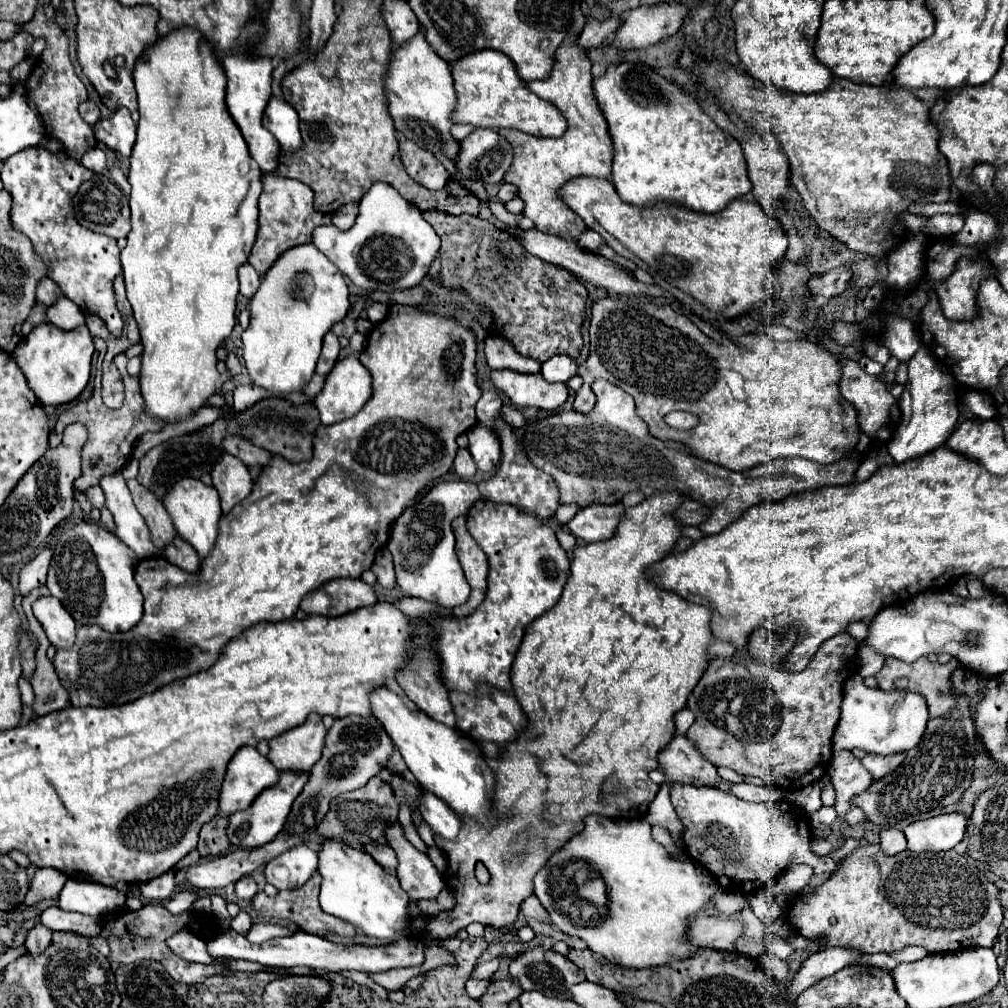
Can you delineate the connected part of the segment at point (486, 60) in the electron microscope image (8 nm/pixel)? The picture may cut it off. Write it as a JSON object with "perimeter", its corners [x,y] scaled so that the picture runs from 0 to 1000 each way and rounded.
{"perimeter":[[[470,51],[448,64],[452,106],[446,114],[448,122],[466,122],[470,126],[496,128],[506,126],[524,134],[554,136],[562,130],[562,118],[548,102],[536,98],[520,86],[506,59],[494,51]]]}

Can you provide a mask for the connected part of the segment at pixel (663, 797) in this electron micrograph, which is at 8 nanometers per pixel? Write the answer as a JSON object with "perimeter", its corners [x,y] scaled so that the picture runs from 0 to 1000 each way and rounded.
{"perimeter":[[[657,779],[651,795],[645,799],[643,803],[643,811],[641,813],[645,818],[655,818],[655,820],[661,820],[667,828],[667,832],[679,840],[677,836],[677,816],[671,813],[671,807],[669,807],[669,801],[665,795],[665,783],[661,783],[661,779]]]}

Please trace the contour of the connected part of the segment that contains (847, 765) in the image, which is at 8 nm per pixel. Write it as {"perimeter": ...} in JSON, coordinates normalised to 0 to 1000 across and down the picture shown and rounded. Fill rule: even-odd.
{"perimeter":[[[843,745],[829,747],[827,755],[823,756],[821,767],[829,786],[827,803],[833,811],[837,811],[843,803],[843,791],[847,787],[855,787],[855,783],[863,779],[865,771],[861,771],[861,763],[857,763],[853,753],[849,753]]]}

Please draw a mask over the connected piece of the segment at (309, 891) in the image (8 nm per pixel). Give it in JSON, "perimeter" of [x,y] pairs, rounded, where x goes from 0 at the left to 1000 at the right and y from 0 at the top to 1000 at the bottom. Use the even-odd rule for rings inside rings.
{"perimeter":[[[312,866],[298,882],[292,882],[292,884],[276,884],[276,888],[272,888],[272,890],[266,890],[262,884],[258,884],[258,886],[252,888],[250,896],[252,896],[252,902],[262,912],[268,912],[268,910],[286,912],[286,914],[294,916],[296,922],[300,922],[304,926],[335,926],[335,928],[351,930],[351,926],[353,926],[353,920],[351,918],[347,918],[341,912],[329,910],[329,908],[325,908],[325,906],[321,906],[317,902],[317,898],[315,898],[315,880],[317,880],[317,868]]]}

